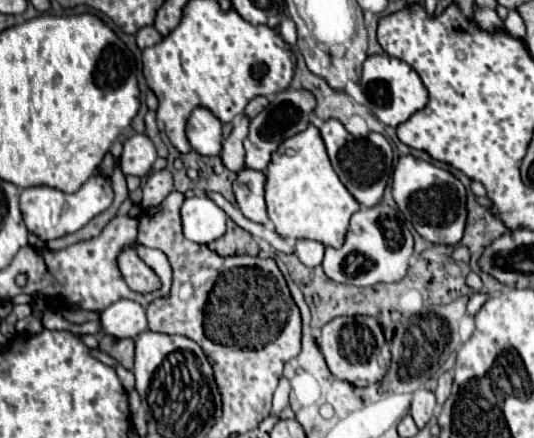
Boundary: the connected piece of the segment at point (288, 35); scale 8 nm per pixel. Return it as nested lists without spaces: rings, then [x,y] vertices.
[[[284,18],[282,22],[280,22],[280,34],[282,34],[282,38],[292,46],[292,50],[294,50],[294,46],[296,46],[296,26],[294,26],[294,22],[290,20],[290,18]]]

